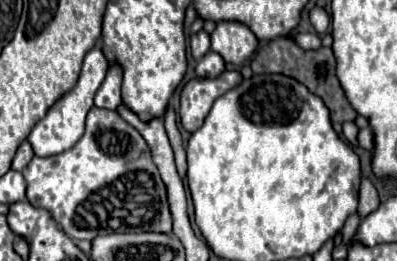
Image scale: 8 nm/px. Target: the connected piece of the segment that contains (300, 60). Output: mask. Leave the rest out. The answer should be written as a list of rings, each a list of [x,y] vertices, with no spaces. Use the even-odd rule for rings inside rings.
[[[275,38],[267,46],[259,48],[257,54],[251,60],[251,68],[255,74],[283,74],[299,80],[309,88],[309,92],[317,94],[325,106],[331,112],[331,120],[335,124],[343,124],[347,120],[355,120],[355,110],[349,106],[341,84],[335,74],[335,56],[331,48],[319,48],[319,50],[301,50],[291,38]]]

